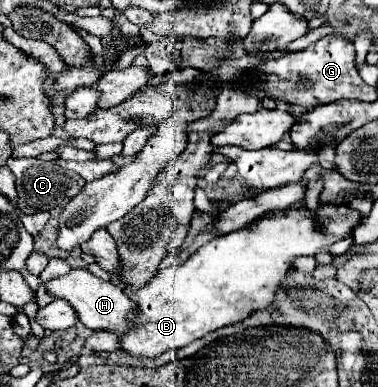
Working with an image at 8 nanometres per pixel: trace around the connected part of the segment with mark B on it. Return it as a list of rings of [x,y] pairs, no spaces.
[[[322,205],[318,219],[320,229],[306,209],[272,213],[252,225],[212,239],[186,263],[160,269],[142,289],[130,293],[136,307],[128,317],[130,329],[120,335],[120,349],[132,357],[158,357],[270,305],[294,257],[316,255],[322,247],[328,249],[362,221],[346,205]]]

